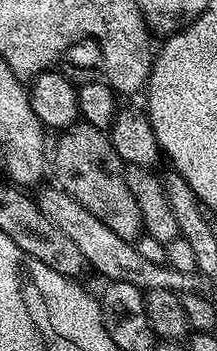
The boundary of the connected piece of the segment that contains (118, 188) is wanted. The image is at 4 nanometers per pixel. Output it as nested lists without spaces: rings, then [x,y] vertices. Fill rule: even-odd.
[[[78,122],[72,128],[60,133],[57,145],[51,148],[51,172],[57,175],[56,183],[75,202],[87,206],[103,226],[109,227],[119,238],[136,241],[143,232],[143,214],[139,212],[139,202],[127,187],[125,177],[126,163],[115,154],[108,135],[102,129],[84,122]]]

